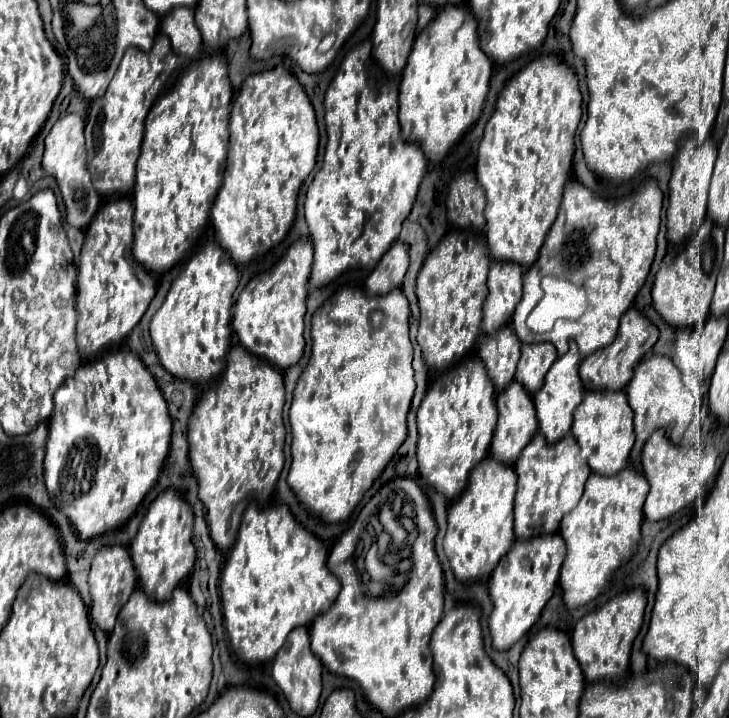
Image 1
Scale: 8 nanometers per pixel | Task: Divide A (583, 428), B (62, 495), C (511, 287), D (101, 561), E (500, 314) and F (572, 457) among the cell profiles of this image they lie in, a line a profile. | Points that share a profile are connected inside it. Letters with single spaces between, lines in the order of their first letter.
A
B
C E
D
F

